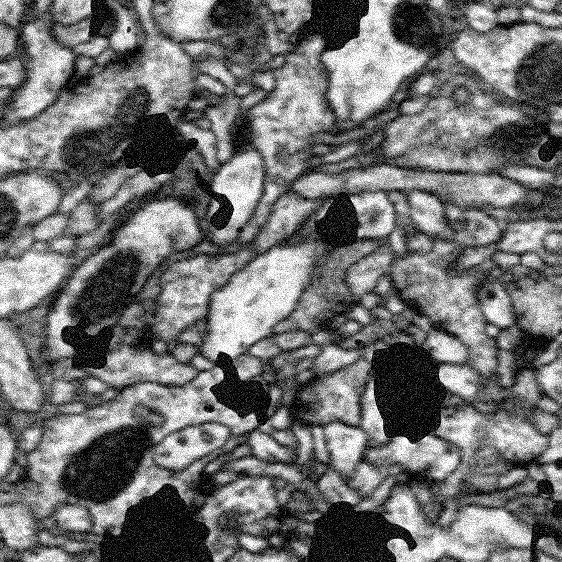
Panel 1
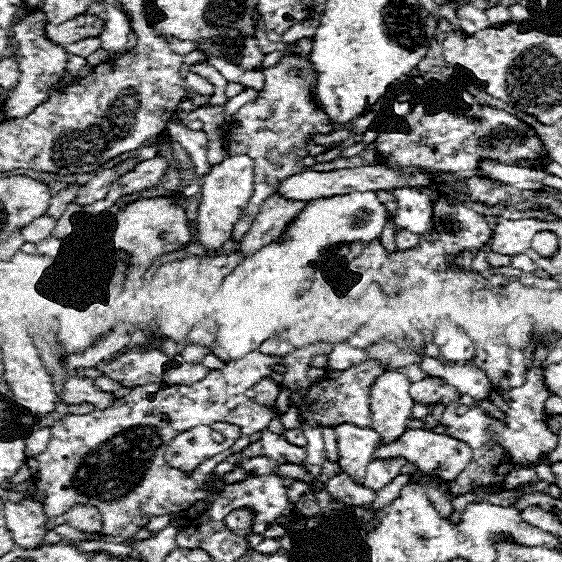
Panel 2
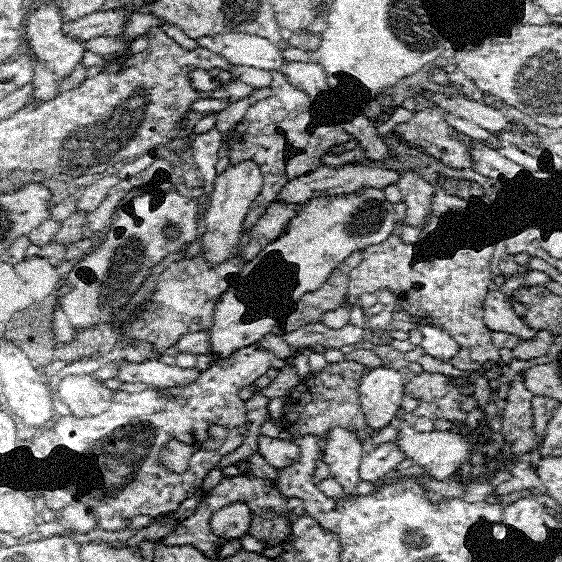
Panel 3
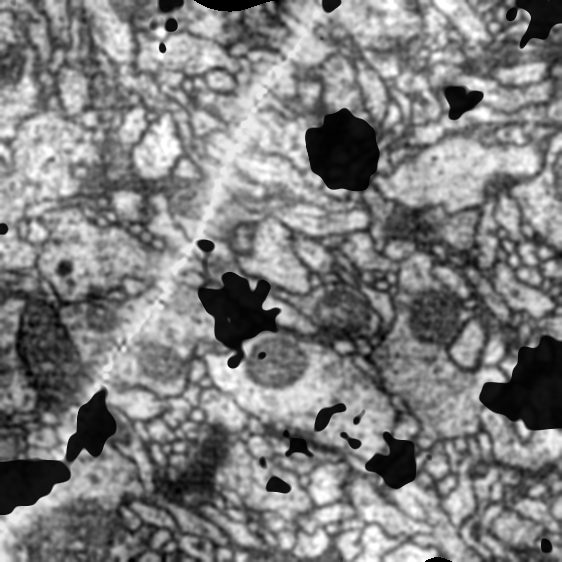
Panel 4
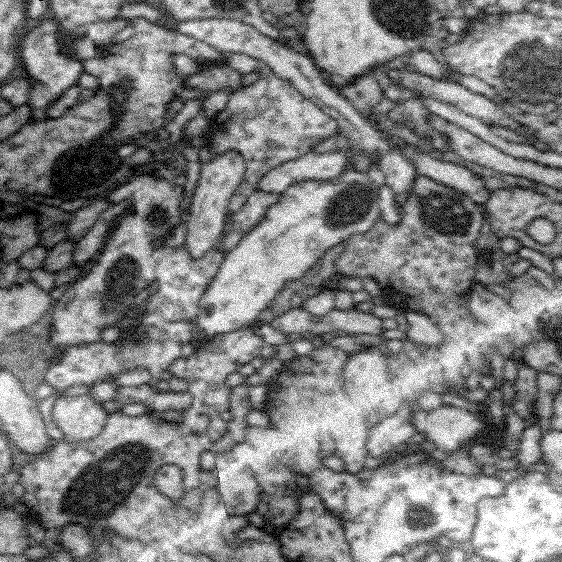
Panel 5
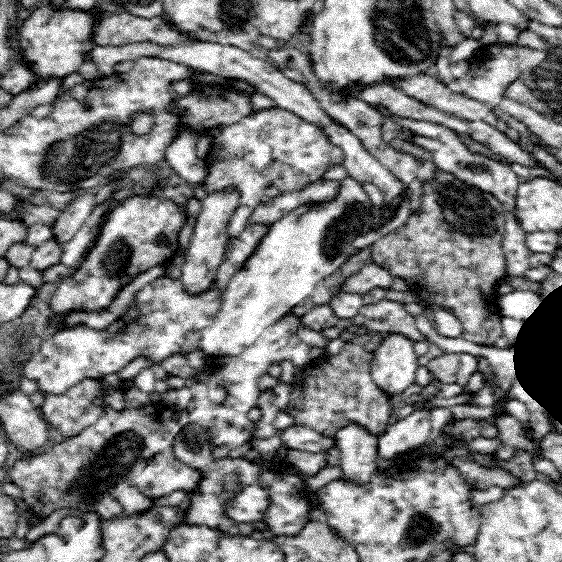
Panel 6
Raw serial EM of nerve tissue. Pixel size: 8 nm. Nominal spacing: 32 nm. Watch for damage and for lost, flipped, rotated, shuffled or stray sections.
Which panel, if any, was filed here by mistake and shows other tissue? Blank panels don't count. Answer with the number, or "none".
4

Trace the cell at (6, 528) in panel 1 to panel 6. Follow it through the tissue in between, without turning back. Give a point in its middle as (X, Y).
(1, 517)

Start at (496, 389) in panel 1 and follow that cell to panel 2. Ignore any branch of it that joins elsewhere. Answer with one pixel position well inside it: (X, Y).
(472, 381)

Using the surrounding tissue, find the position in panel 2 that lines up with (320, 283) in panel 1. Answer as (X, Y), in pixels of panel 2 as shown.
(310, 287)

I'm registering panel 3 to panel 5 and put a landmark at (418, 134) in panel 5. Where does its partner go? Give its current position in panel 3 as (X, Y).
(433, 147)

